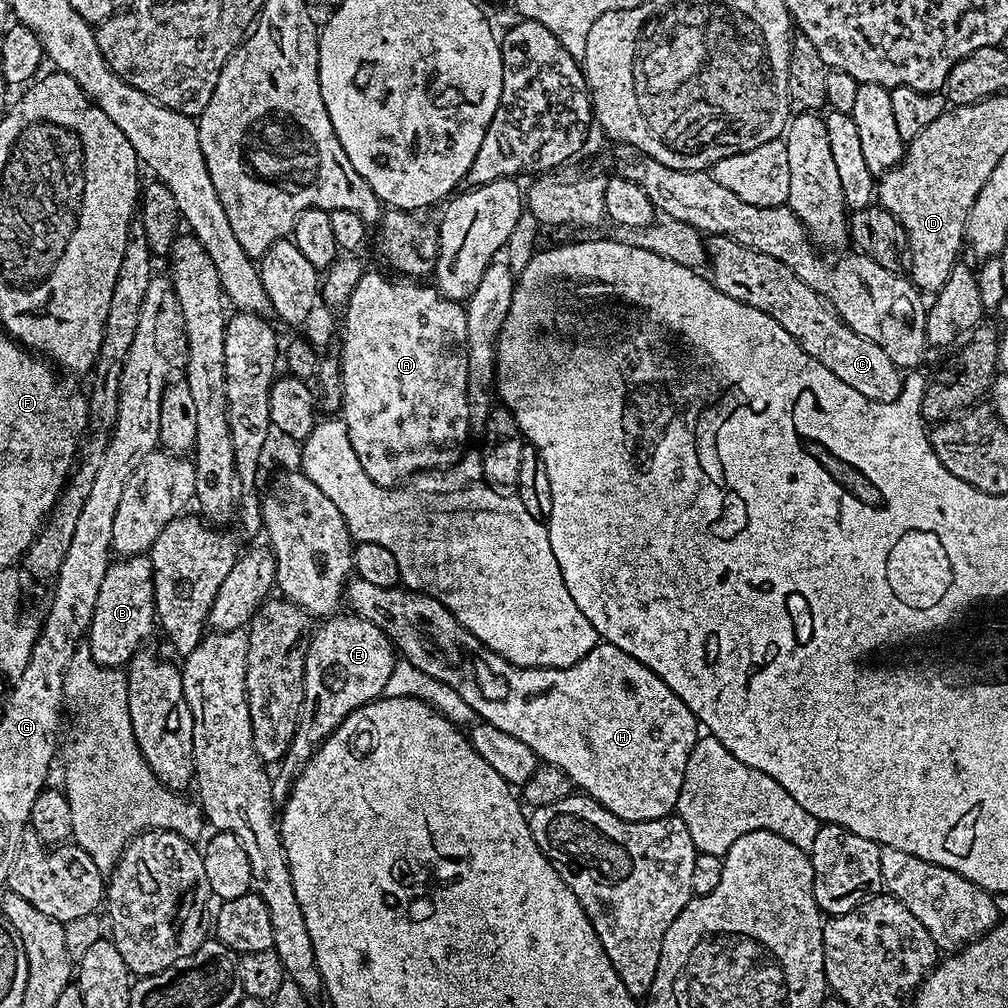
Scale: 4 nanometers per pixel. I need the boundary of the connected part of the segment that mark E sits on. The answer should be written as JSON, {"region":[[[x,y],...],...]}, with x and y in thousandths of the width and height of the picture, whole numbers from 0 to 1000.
{"region":[[[331,609],[311,626],[302,654],[302,695],[292,732],[270,770],[270,793],[285,794],[290,778],[310,754],[324,730],[329,730],[345,709],[381,689],[395,648],[384,628],[371,617],[352,609]]]}

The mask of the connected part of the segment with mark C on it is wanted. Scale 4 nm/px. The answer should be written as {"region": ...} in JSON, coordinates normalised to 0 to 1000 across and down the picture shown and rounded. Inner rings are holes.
{"region":[[[702,234],[700,245],[702,262],[704,267],[706,266],[704,277],[707,284],[716,292],[764,312],[768,319],[772,319],[772,323],[776,323],[776,327],[780,327],[780,331],[784,331],[784,335],[788,335],[788,339],[792,339],[792,343],[796,343],[796,347],[804,351],[804,355],[815,359],[815,363],[819,363],[819,367],[823,367],[827,375],[835,375],[839,383],[851,387],[851,391],[855,391],[860,397],[883,399],[891,395],[897,382],[897,373],[894,366],[890,365],[887,359],[883,359],[879,347],[875,347],[875,343],[868,339],[863,339],[863,335],[847,331],[847,327],[843,327],[843,323],[839,323],[830,313],[825,303],[808,288],[804,288],[804,284],[800,284],[800,280],[796,280],[796,276],[792,276],[792,272],[788,272],[784,264],[776,264],[772,256],[764,256],[764,252],[756,252],[744,244],[736,244],[736,240],[728,240],[719,234]]]}

